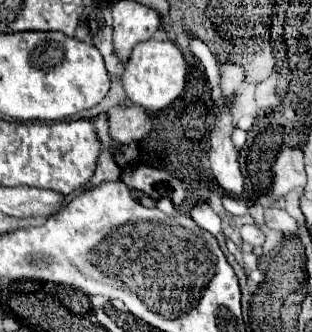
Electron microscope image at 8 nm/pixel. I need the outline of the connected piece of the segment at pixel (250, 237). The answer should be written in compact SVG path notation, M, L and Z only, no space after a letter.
M244 225L244 227L242 227L242 239L244 239L246 243L254 245L254 247L262 247L266 235L264 235L264 229L260 229L260 227L256 227L256 225Z

